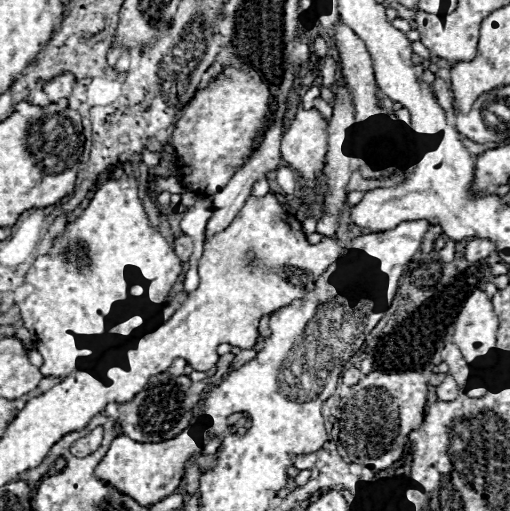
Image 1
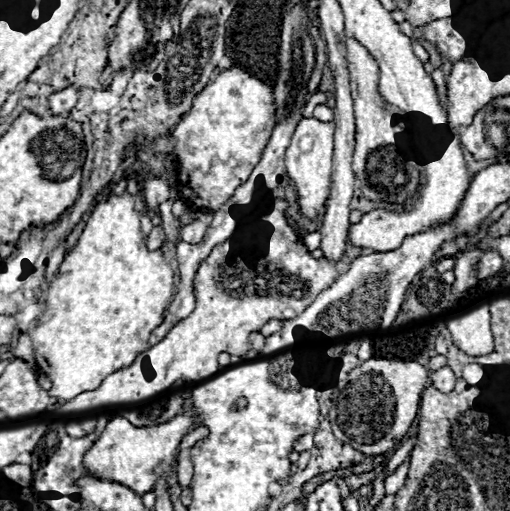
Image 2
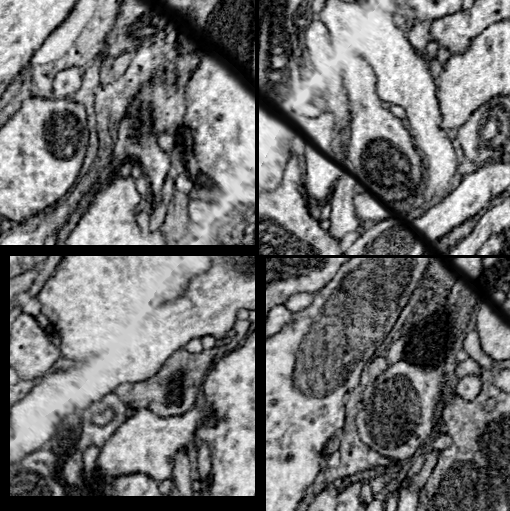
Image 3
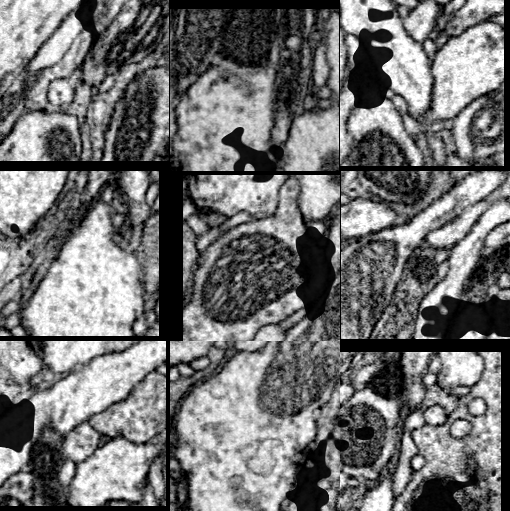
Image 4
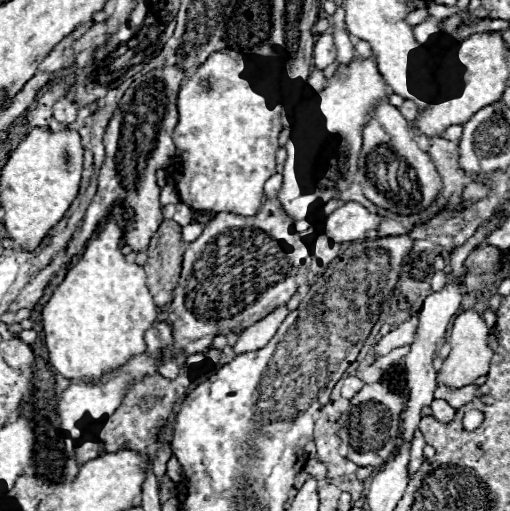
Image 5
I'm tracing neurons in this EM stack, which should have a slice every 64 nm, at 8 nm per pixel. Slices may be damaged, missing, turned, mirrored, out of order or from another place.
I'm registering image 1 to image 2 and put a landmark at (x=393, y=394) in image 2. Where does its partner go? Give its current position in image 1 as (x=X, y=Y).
(x=396, y=410)

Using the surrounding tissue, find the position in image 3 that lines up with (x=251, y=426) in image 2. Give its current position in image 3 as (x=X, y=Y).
(x=278, y=429)

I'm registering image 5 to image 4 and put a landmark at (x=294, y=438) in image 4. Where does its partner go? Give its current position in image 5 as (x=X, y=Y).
(x=295, y=439)

